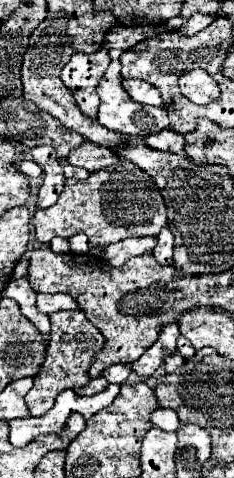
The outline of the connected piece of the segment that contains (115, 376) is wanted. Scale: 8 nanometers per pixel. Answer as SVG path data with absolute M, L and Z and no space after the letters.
M115 364L113 368L107 368L107 372L103 372L103 378L107 378L107 382L109 384L123 384L127 378L129 378L129 374L131 374L131 366L129 364Z

